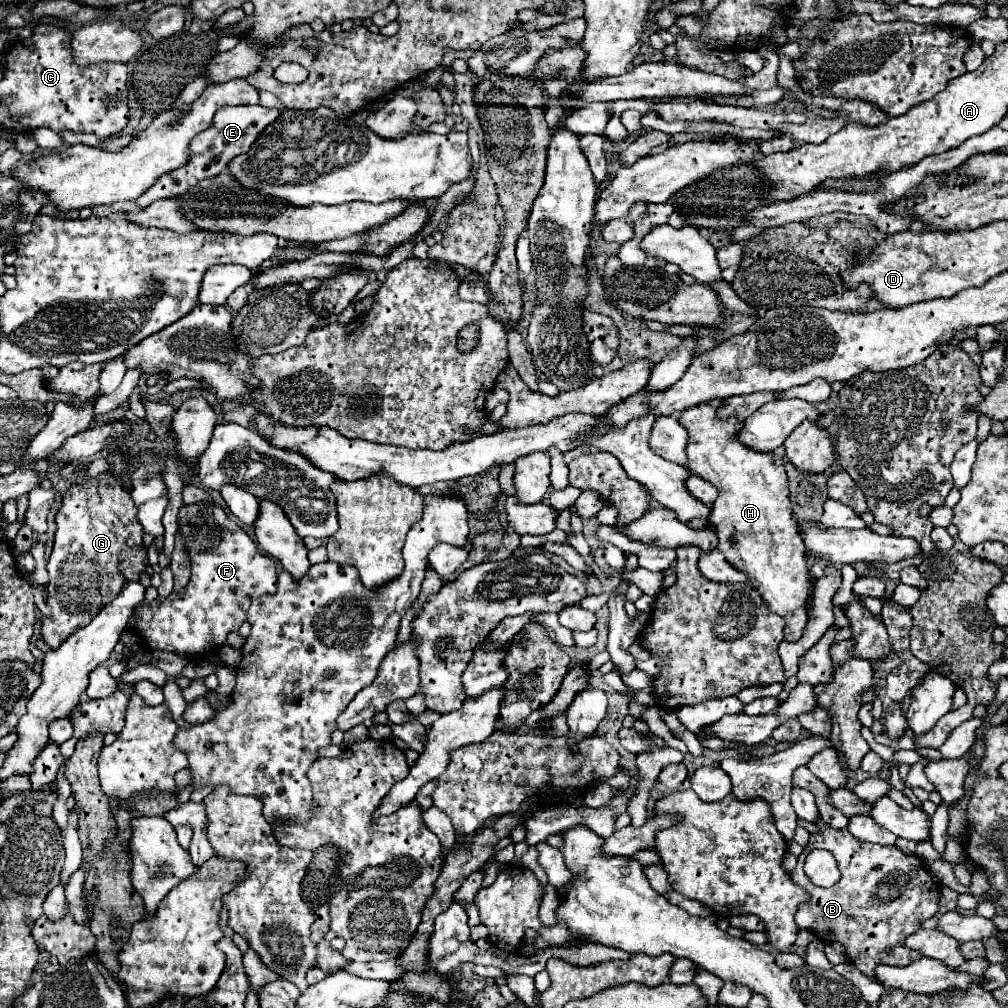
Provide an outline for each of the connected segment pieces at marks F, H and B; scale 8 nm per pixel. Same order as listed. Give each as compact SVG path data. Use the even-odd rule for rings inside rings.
M184 505L178 515L180 533L184 533L186 549L192 559L192 577L186 589L180 593L172 593L164 601L154 601L152 605L138 605L134 615L134 631L138 637L144 639L148 649L166 649L174 651L176 655L184 657L202 657L204 647L210 641L226 641L226 635L230 631L238 631L240 625L246 621L246 611L252 603L252 599L266 595L266 591L276 591L276 575L278 575L278 563L264 555L258 545L232 521L224 515L224 511L218 505Z
M712 399L680 413L678 421L688 431L688 469L718 489L716 503L712 503L710 511L710 523L720 539L718 549L730 565L750 577L752 585L758 585L756 589L768 607L786 621L784 639L798 641L802 627L808 623L806 599L814 581L812 575L808 575L804 541L792 519L784 461L778 453L758 453L744 447L736 439L742 421L720 419L716 415L720 405L724 405L722 399Z
M820 817L816 819L818 833L810 835L808 845L798 857L798 865L792 869L792 881L802 885L810 895L810 903L804 903L796 913L798 929L812 931L822 941L840 941L850 961L868 977L872 977L878 963L906 967L910 961L920 959L918 951L904 947L904 939L920 929L920 923L938 913L940 889L932 879L926 863L916 855L908 855L898 847L884 847L876 843L864 843L856 839L848 829L828 827ZM812 849L830 851L842 873L842 879L824 889L816 887L804 873L806 855Z

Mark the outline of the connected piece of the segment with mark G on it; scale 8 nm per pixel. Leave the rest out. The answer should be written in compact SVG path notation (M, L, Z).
M78 469L72 487L62 495L62 505L56 513L56 527L56 539L46 567L50 573L48 607L52 611L52 619L42 619L42 637L50 645L50 649L60 647L60 643L68 635L72 635L72 631L78 631L82 627L80 613L100 611L104 603L110 603L120 593L120 587L124 587L126 581L140 581L140 573L144 573L148 567L144 531L140 523L136 523L134 502L130 493L124 491L124 487L120 487L120 481L116 481L116 477L110 473L88 479L86 469Z

